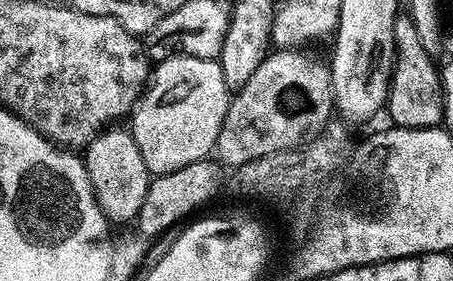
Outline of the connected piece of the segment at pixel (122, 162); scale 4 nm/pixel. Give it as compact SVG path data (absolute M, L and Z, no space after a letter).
M111 125L92 137L86 144L85 162L89 179L93 185L93 193L107 214L112 224L127 223L138 216L141 201L145 201L145 193L152 181L152 174L145 165L145 157L141 157L141 149L137 149L137 141L133 141L130 130L123 131L119 125Z

